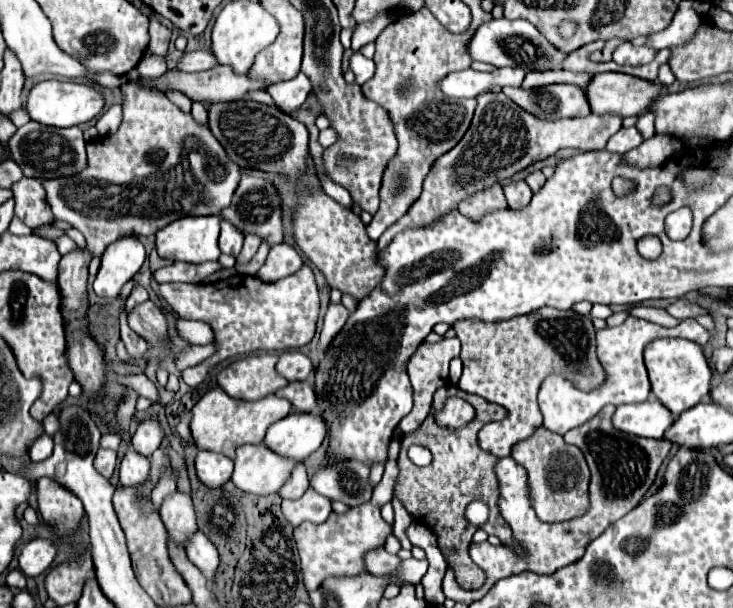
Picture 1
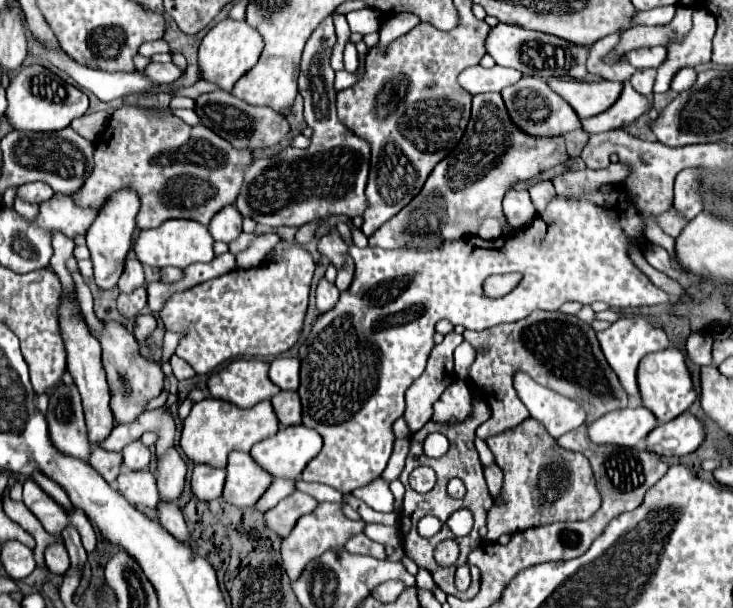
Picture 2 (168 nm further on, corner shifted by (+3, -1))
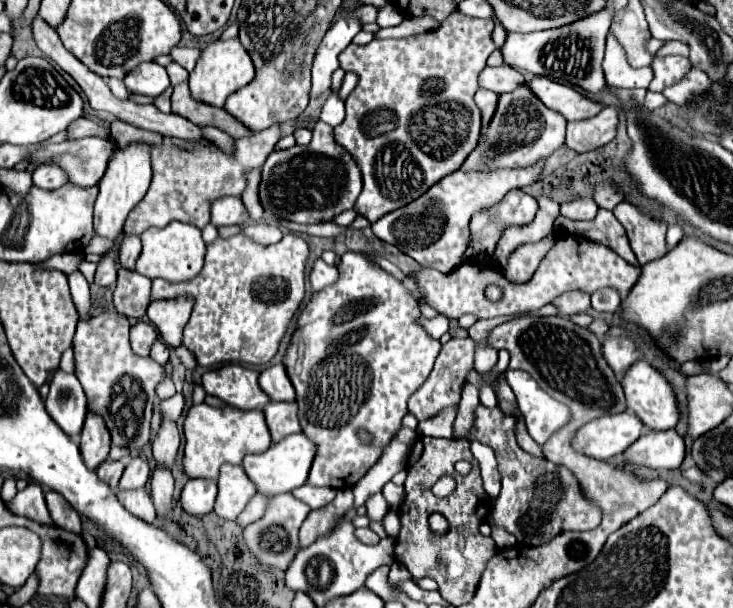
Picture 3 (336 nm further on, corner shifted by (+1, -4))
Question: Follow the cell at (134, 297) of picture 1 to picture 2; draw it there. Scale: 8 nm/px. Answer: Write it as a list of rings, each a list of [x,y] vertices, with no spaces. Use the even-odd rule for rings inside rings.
[[[127,259],[127,265],[125,265],[125,271],[119,279],[119,291],[121,293],[133,293],[135,289],[143,287],[145,285],[145,273],[143,273],[143,265],[135,259]]]

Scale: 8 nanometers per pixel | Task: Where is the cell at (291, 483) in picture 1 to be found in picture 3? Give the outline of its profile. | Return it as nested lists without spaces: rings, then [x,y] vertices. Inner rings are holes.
[[[261,494],[253,496],[253,498],[249,500],[247,508],[241,512],[241,516],[237,516],[235,522],[237,522],[241,528],[245,528],[245,526],[249,526],[251,522],[259,520],[259,518],[265,514],[265,506],[267,506],[267,502],[269,502],[269,498],[261,496]]]

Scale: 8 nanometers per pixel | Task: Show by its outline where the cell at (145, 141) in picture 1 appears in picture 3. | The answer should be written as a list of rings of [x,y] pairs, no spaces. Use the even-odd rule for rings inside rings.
[[[279,124],[255,132],[235,142],[235,154],[221,152],[215,144],[193,144],[179,138],[163,138],[161,146],[151,146],[153,180],[145,198],[131,212],[127,232],[141,234],[151,226],[167,226],[173,220],[205,228],[211,220],[211,202],[219,196],[241,196],[247,184],[245,172],[261,166],[281,138]]]

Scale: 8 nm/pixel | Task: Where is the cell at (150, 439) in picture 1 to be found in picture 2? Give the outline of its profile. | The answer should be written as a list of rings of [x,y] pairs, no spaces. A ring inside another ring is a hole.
[[[141,439],[129,443],[125,449],[123,449],[123,463],[127,469],[147,469],[149,467],[149,461],[151,461],[151,451],[147,445],[141,443]]]

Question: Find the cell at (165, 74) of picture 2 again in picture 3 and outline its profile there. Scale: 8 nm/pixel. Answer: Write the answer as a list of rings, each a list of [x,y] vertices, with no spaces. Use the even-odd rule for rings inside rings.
[[[143,62],[135,70],[123,78],[123,84],[127,86],[129,92],[133,94],[143,94],[143,96],[159,96],[163,90],[169,88],[169,76],[163,66],[157,62]]]

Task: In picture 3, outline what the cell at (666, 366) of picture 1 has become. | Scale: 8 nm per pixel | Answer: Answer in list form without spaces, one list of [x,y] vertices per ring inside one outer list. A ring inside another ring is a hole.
[[[637,360],[635,364],[631,364],[627,368],[627,372],[623,374],[621,384],[625,390],[625,398],[627,398],[627,410],[631,410],[643,422],[645,428],[651,428],[651,430],[675,428],[675,424],[679,420],[675,392],[669,386],[669,382],[649,362]]]

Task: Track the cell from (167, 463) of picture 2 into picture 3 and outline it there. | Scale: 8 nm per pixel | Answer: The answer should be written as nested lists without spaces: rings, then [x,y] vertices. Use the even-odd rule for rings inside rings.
[[[163,418],[159,432],[157,432],[155,440],[151,442],[153,458],[157,460],[157,464],[171,466],[175,456],[177,456],[179,444],[181,444],[181,436],[179,436],[179,430],[177,430],[177,424],[173,420]]]

